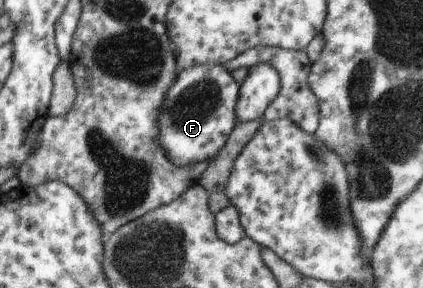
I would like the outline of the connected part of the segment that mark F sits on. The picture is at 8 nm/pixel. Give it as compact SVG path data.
M224 64L198 65L178 71L173 85L167 90L157 118L156 142L171 164L178 168L200 162L210 164L220 155L237 124L239 90L240 85Z

